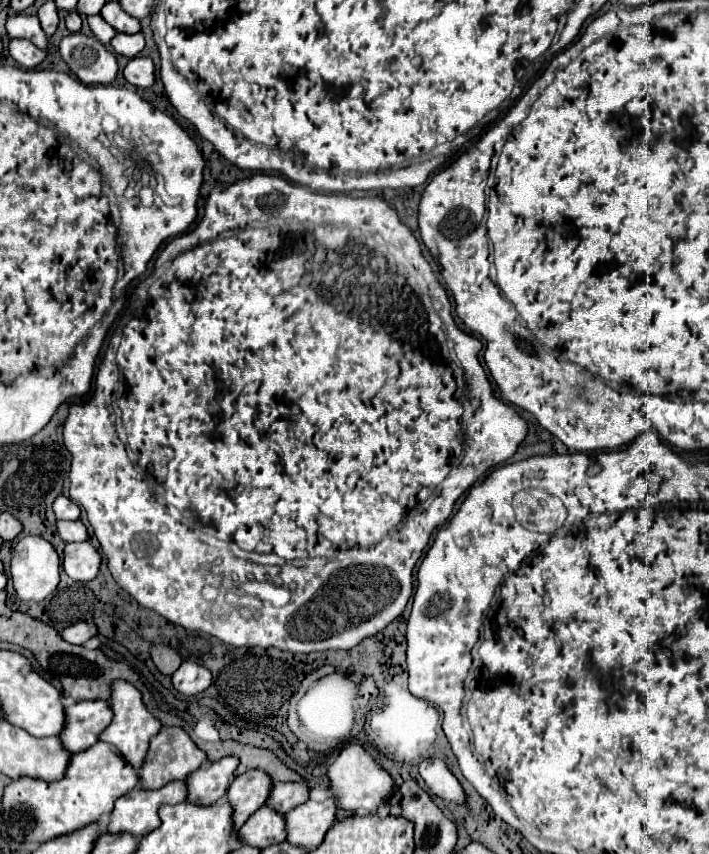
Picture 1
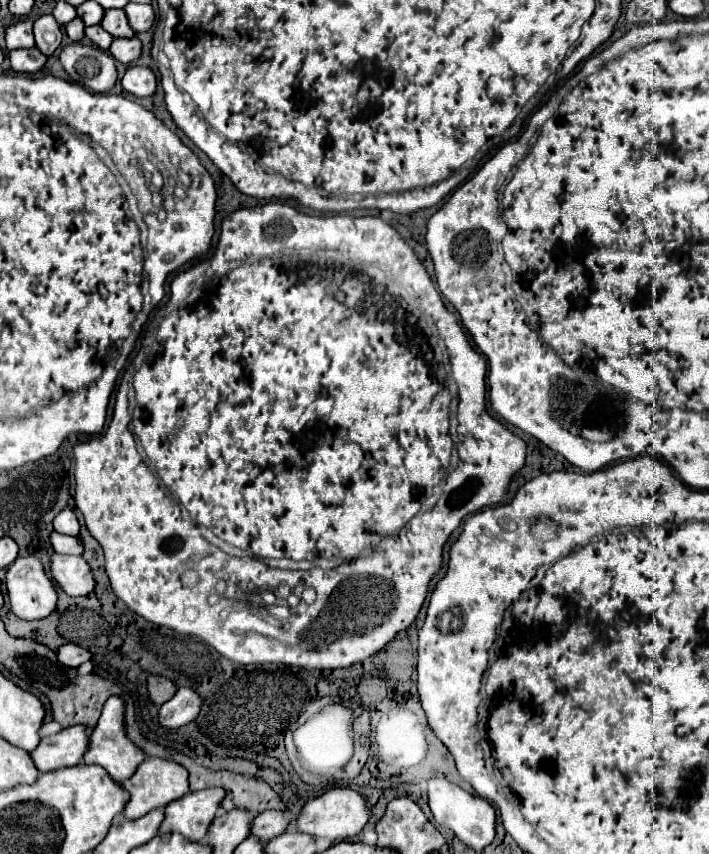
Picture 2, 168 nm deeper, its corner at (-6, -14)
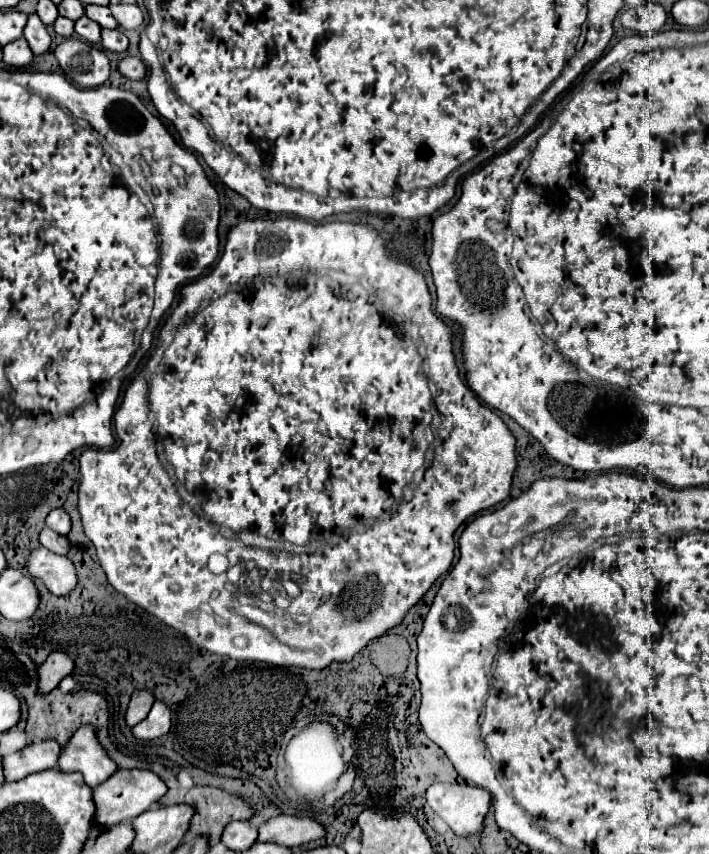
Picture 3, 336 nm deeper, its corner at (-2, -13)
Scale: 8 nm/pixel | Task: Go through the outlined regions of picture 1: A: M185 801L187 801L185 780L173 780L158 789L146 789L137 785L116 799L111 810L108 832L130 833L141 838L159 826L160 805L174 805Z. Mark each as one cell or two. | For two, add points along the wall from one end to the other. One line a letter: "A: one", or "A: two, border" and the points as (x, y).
A: one

